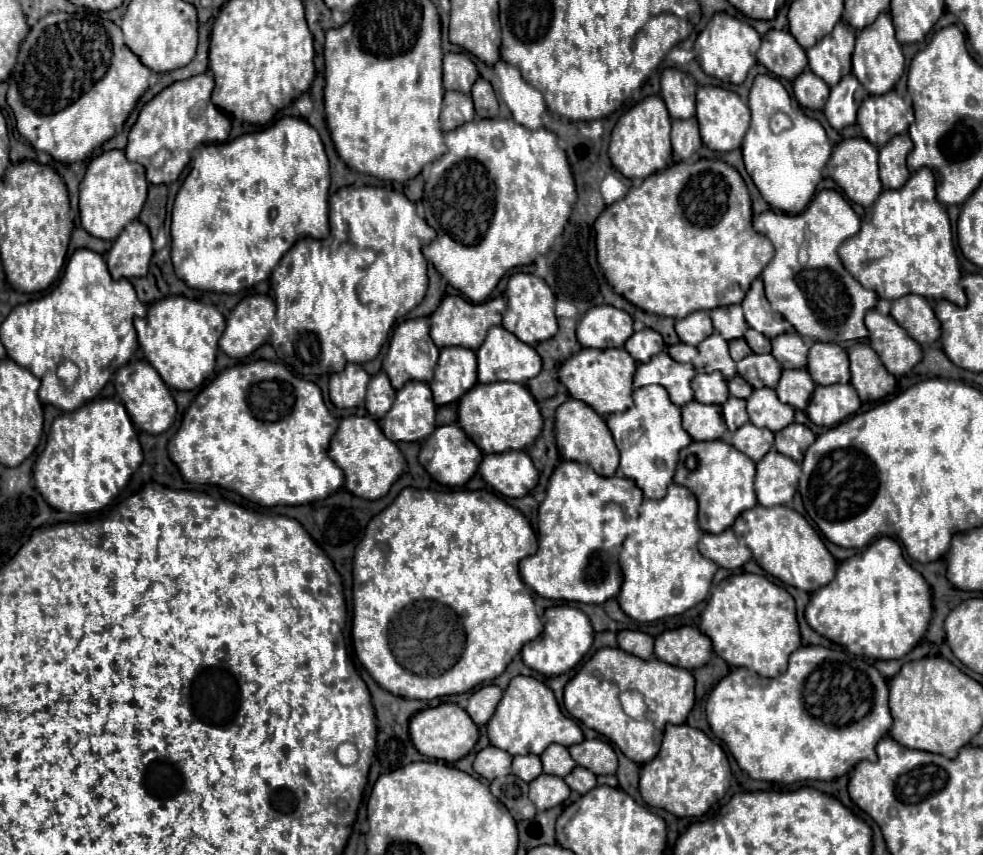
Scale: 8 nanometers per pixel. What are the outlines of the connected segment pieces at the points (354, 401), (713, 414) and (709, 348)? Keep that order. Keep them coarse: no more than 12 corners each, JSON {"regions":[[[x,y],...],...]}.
{"regions":[[[361,364],[331,374],[329,398],[337,408],[357,406],[369,374]],[[717,404],[681,406],[693,440],[719,440],[727,424]],[[717,332],[697,346],[705,372],[737,374],[727,340]]]}

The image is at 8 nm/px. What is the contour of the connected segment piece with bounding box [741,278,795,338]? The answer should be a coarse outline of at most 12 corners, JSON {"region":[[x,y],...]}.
{"region":[[755,278],[745,300],[745,320],[767,338],[795,328],[771,308],[763,280]]}

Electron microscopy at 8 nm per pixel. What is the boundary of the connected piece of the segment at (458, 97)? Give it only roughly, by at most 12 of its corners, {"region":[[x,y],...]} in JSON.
{"region":[[445,92],[443,130],[475,118],[471,96]]}

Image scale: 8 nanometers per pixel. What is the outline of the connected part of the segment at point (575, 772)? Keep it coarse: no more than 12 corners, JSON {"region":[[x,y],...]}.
{"region":[[575,766],[567,776],[571,790],[587,794],[595,788],[595,774]]}

